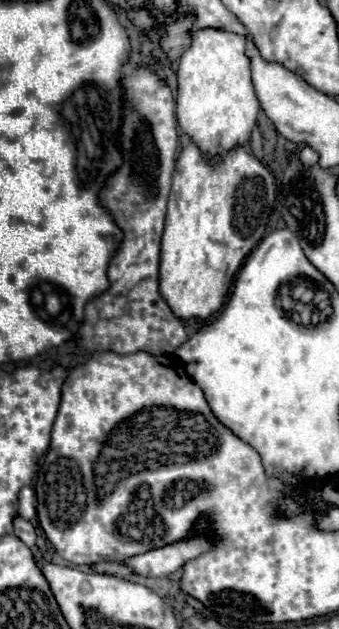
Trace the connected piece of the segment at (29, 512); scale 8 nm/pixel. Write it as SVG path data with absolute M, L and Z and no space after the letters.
M24 486L20 490L20 516L26 518L26 520L32 520L36 516L36 496L34 496L34 490L30 486Z

